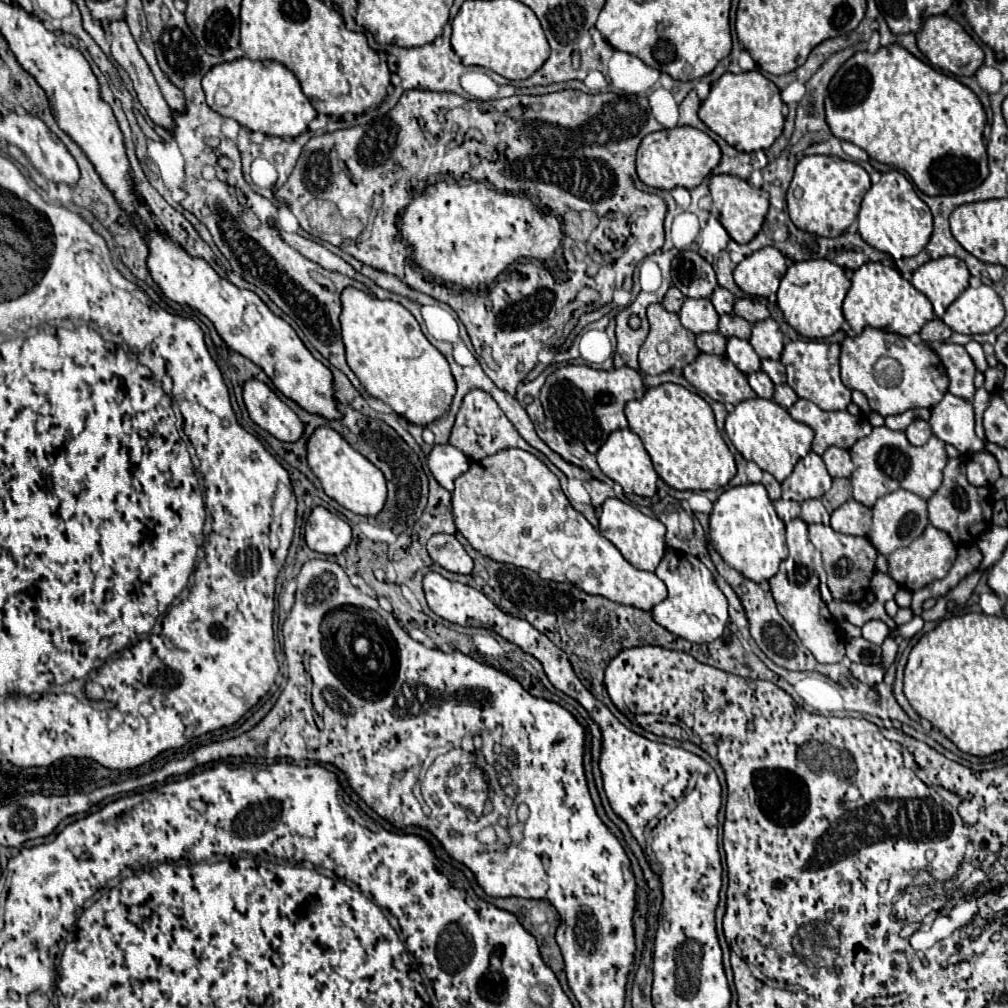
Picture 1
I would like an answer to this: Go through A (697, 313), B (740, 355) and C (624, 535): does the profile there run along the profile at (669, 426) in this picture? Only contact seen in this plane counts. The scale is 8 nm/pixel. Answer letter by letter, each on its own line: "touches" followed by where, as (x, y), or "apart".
A: apart
B: apart
C: apart

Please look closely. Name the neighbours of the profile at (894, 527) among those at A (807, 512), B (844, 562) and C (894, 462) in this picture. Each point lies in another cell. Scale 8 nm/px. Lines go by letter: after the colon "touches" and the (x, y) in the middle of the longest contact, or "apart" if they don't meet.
A: apart
B: touches (872, 544)
C: touches (898, 489)

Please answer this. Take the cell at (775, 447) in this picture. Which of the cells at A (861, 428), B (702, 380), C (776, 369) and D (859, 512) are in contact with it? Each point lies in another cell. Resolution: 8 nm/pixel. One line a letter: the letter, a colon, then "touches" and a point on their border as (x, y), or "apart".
A: touches (805, 424)
B: touches (745, 399)
C: apart
D: apart

